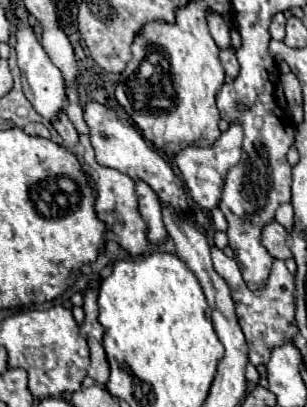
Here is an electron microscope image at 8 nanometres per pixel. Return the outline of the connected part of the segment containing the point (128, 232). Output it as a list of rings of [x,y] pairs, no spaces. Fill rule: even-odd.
[[[79,134],[79,144],[85,148],[85,158],[83,162],[89,166],[89,172],[93,176],[93,186],[97,190],[97,202],[95,202],[95,210],[97,216],[121,238],[121,246],[131,254],[131,256],[139,256],[147,250],[149,240],[147,240],[147,222],[143,220],[141,212],[139,212],[139,204],[137,204],[137,194],[135,194],[135,182],[113,168],[105,168],[99,166],[93,154],[93,148],[89,144],[89,136],[87,134]]]

